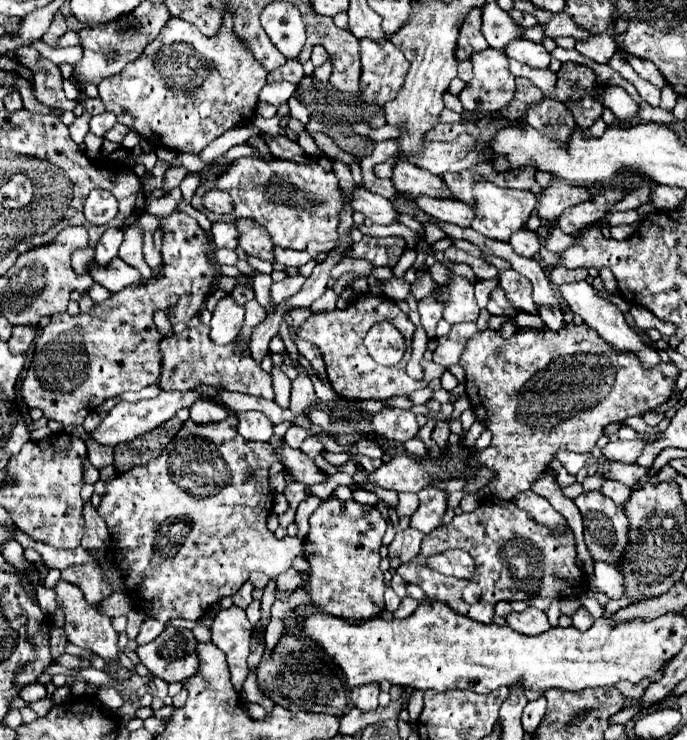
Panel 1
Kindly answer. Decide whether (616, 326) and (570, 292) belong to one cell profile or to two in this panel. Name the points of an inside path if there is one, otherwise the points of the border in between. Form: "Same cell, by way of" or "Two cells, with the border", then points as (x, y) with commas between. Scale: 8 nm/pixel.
Same cell, by way of (593, 315)

